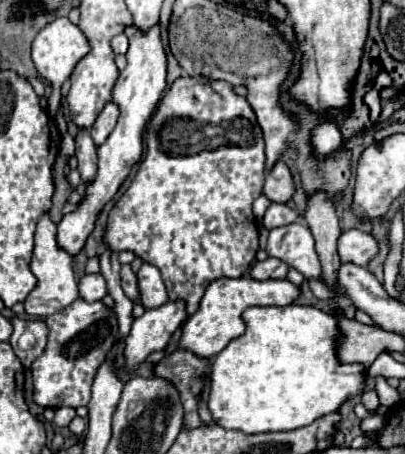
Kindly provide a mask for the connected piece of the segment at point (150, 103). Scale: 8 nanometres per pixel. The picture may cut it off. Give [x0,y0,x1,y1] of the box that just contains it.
[56,26,166,256]

